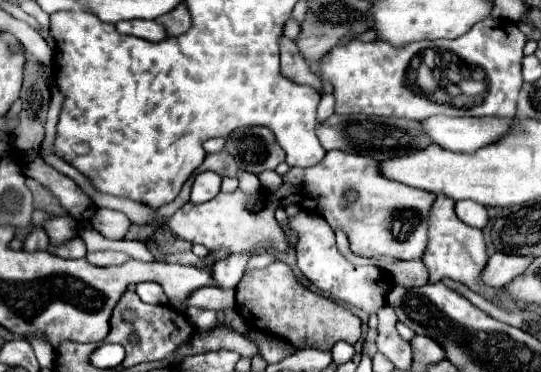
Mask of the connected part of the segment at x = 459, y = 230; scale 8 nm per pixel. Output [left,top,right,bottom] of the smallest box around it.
[422,196,516,310]

